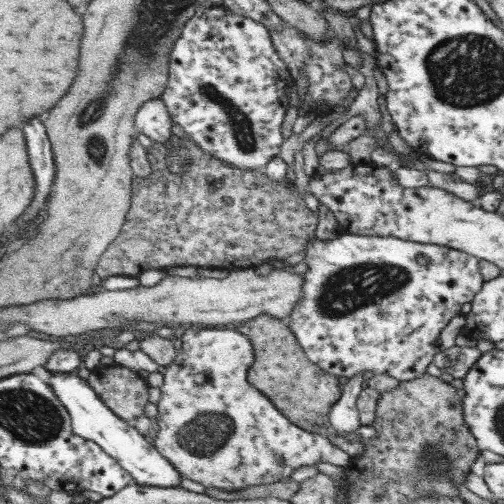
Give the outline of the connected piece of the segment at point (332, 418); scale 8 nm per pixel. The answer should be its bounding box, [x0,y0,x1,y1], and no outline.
[329,372,366,434]

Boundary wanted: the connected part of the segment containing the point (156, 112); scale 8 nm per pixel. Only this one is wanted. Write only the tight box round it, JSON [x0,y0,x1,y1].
[138,98,174,144]

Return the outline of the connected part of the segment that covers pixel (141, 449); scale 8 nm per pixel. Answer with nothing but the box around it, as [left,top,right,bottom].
[49,373,184,487]

